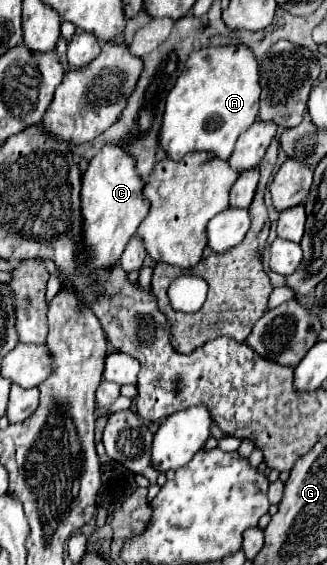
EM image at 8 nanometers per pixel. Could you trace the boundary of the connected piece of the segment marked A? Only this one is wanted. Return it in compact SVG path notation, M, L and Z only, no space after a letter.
M207 47L189 55L185 69L167 95L161 147L175 161L191 151L211 151L221 159L229 159L237 137L257 121L259 93L259 63L249 47Z

